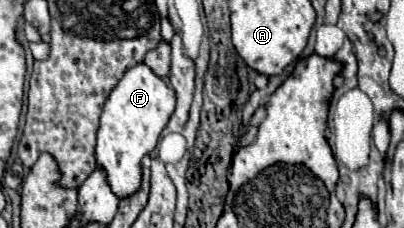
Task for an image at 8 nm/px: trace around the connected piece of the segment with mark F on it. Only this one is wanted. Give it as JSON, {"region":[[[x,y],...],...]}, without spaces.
{"region":[[[135,65],[125,71],[119,85],[111,91],[105,101],[97,145],[95,145],[95,165],[105,171],[107,183],[117,199],[127,199],[141,189],[141,161],[155,149],[157,139],[175,111],[175,93],[167,81],[153,75],[147,65]]]}

